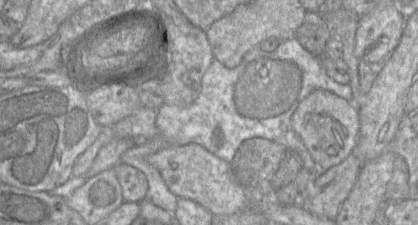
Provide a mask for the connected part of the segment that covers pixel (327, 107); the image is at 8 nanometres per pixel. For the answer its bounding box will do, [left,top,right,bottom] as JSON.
[291,89,359,171]

